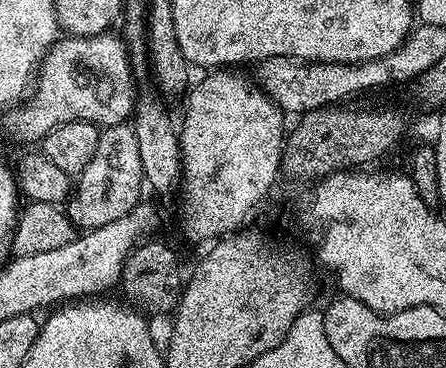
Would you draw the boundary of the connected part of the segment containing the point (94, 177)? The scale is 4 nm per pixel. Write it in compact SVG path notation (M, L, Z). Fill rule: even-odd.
M129 124L103 128L89 165L77 176L78 189L67 200L66 210L77 228L92 230L124 217L136 209L144 190L144 170L137 135Z

